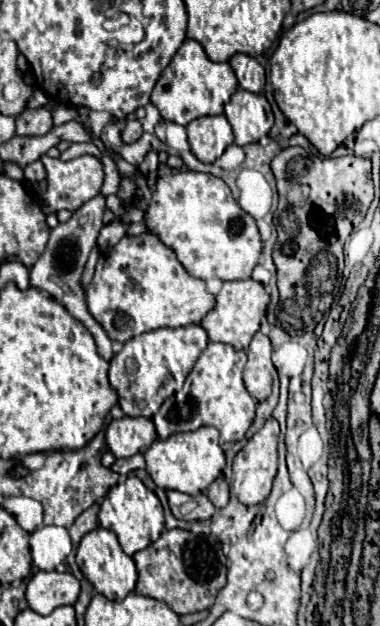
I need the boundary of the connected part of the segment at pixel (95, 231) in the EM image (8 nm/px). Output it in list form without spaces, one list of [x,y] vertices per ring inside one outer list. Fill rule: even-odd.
[[[99,194],[99,196],[91,198],[89,202],[85,202],[79,210],[75,210],[71,220],[67,220],[65,224],[59,224],[57,228],[53,228],[45,252],[39,256],[39,260],[31,268],[31,286],[49,292],[57,302],[61,302],[67,308],[67,311],[73,317],[81,321],[81,324],[95,338],[97,352],[109,362],[114,355],[113,342],[109,340],[105,330],[87,312],[85,292],[83,292],[83,288],[79,284],[81,274],[83,274],[83,266],[85,266],[85,262],[89,258],[89,252],[93,250],[93,246],[97,242],[97,236],[99,236],[99,230],[103,226],[103,214],[105,214],[105,198]]]

